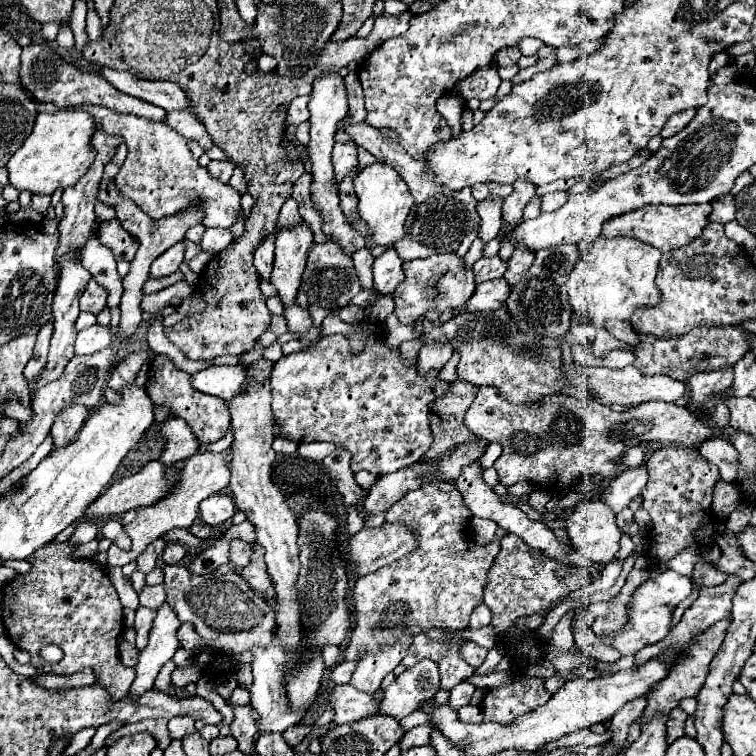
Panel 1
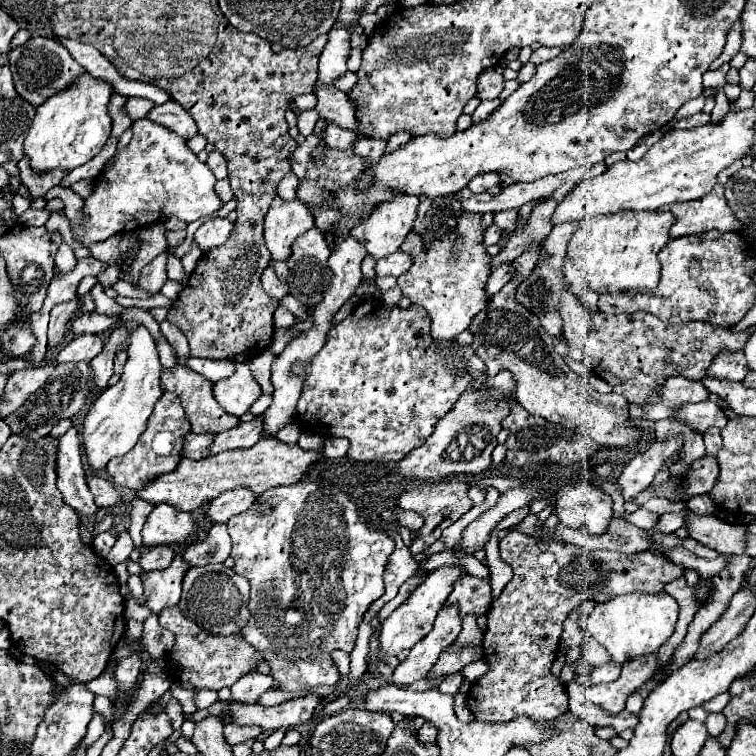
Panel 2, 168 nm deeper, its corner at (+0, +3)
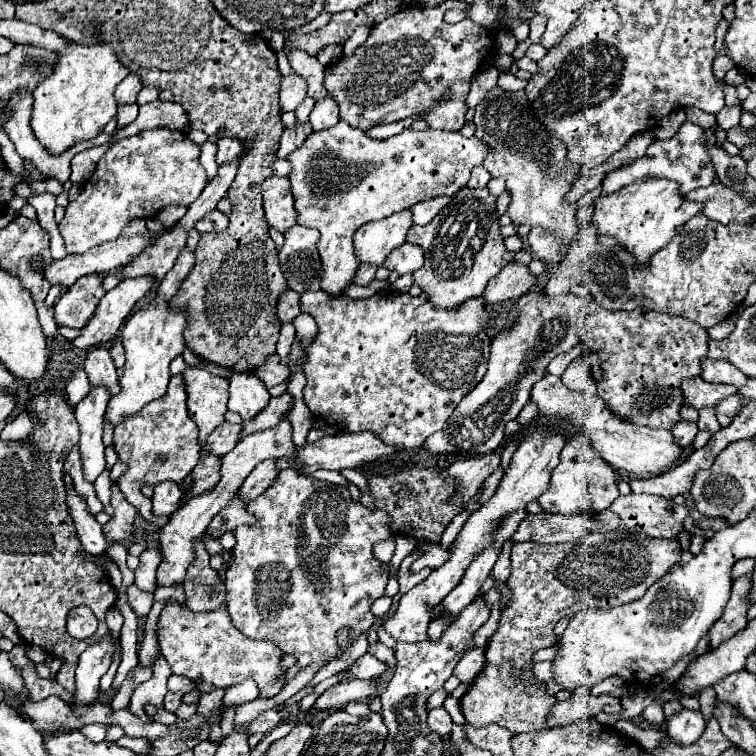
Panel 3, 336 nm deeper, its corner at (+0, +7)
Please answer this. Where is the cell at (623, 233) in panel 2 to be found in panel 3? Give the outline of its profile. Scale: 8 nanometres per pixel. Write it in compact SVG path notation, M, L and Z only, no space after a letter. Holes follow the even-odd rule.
M647 177L645 181L627 185L617 193L601 195L595 201L595 221L599 233L615 233L623 247L637 257L639 265L645 265L645 261L669 243L675 233L679 233L681 225L697 213L701 213L701 203L687 201L673 181L661 177Z

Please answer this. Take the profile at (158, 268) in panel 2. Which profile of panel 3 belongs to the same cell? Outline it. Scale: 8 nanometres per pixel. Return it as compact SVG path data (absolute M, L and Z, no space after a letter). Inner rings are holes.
M145 275L135 279L123 279L115 289L107 291L105 297L99 301L87 327L73 339L73 345L79 349L93 349L109 343L117 335L123 319L131 313L133 305L145 293L149 293L151 285L153 277Z

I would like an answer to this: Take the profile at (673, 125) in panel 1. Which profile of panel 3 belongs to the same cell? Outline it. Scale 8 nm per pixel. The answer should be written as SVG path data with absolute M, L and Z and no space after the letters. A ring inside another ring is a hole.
M685 109L685 115L687 115L687 121L693 121L695 125L699 125L703 129L715 125L715 115L711 115L711 113L705 113L699 109Z

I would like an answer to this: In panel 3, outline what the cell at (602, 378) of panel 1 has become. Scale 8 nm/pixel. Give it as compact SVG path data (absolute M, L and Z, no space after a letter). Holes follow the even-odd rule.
M701 377L685 379L681 383L683 395L685 395L685 405L701 409L701 407L717 407L721 399L737 393L737 387L733 385L715 385L707 383Z

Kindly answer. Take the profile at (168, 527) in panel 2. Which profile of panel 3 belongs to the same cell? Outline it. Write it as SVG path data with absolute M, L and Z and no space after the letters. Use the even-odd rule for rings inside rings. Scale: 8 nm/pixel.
M163 481L161 485L155 485L155 495L153 495L153 513L155 515L165 515L169 517L171 513L177 511L177 503L183 497L179 483L173 481Z

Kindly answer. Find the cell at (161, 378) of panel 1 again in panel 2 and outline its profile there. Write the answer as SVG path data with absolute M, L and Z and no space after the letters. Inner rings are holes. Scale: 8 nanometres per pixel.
M175 365L173 369L165 369L163 367L163 373L161 373L161 391L171 391L171 393L177 393L181 403L183 403L183 409L185 409L185 417L187 421L191 423L191 431L193 433L223 433L227 429L233 429L239 425L239 419L231 413L227 413L213 397L213 383L209 379L205 379L203 375L183 367L183 365Z

